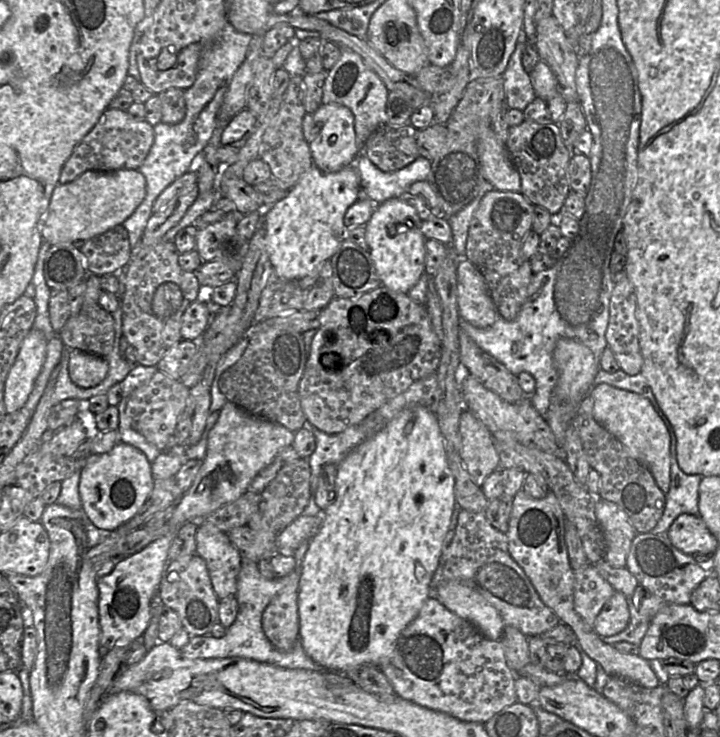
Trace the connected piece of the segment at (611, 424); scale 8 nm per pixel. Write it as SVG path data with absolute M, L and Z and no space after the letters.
M609 384L593 386L589 395L594 400L595 420L618 439L627 453L646 466L659 488L667 494L670 489L670 434L651 402L640 394Z

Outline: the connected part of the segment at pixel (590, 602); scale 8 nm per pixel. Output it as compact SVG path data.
M593 564L574 571L574 609L583 621L594 627L605 603L615 592Z

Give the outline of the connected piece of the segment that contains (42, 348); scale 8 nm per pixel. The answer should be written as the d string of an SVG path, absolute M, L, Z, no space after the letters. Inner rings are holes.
M34 327L21 343L4 388L4 404L7 413L21 409L38 377L46 358L48 340L43 332Z

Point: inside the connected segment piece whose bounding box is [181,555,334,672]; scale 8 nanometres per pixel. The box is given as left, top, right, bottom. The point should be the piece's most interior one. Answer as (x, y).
(245, 638)

